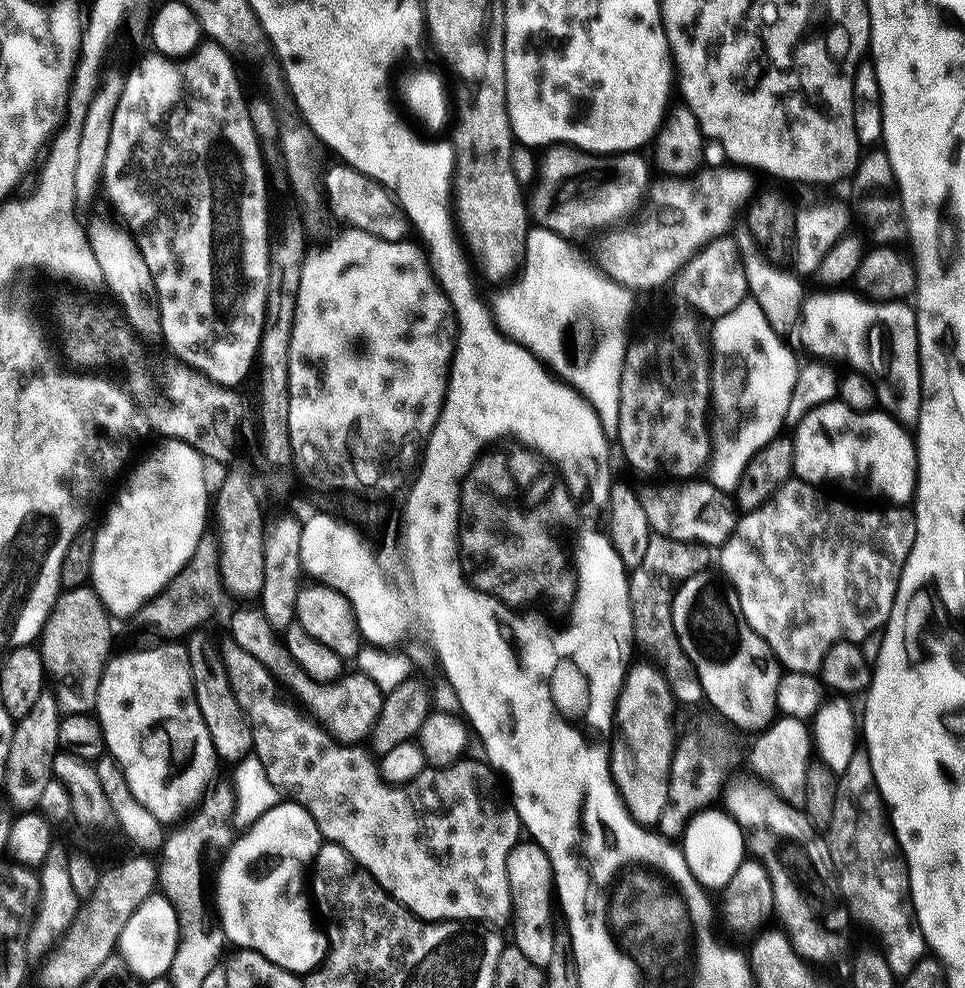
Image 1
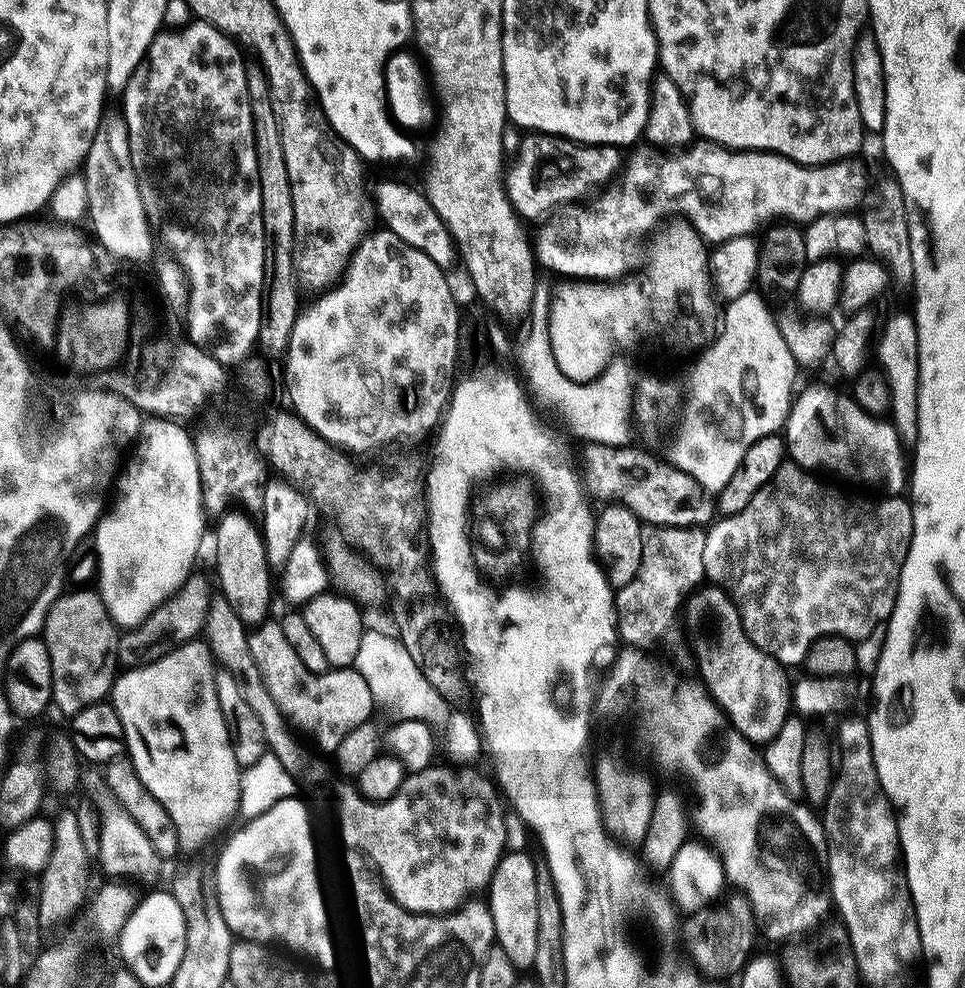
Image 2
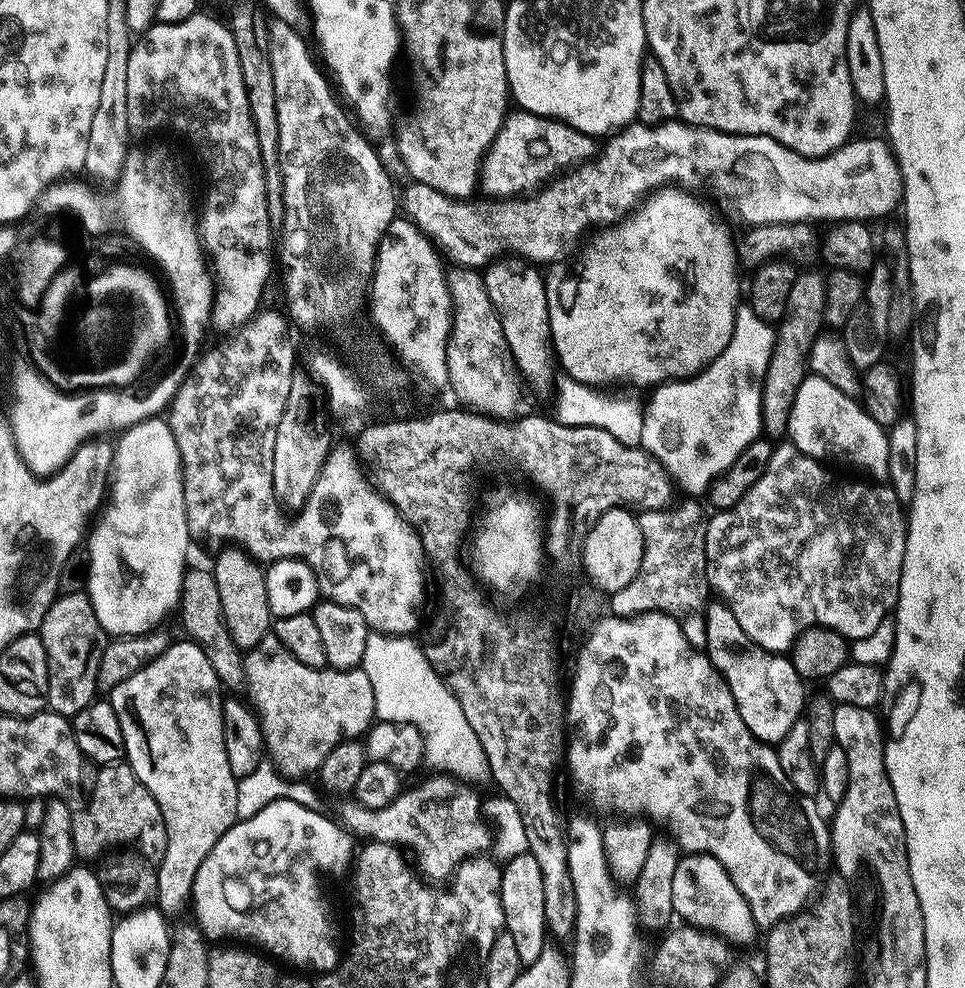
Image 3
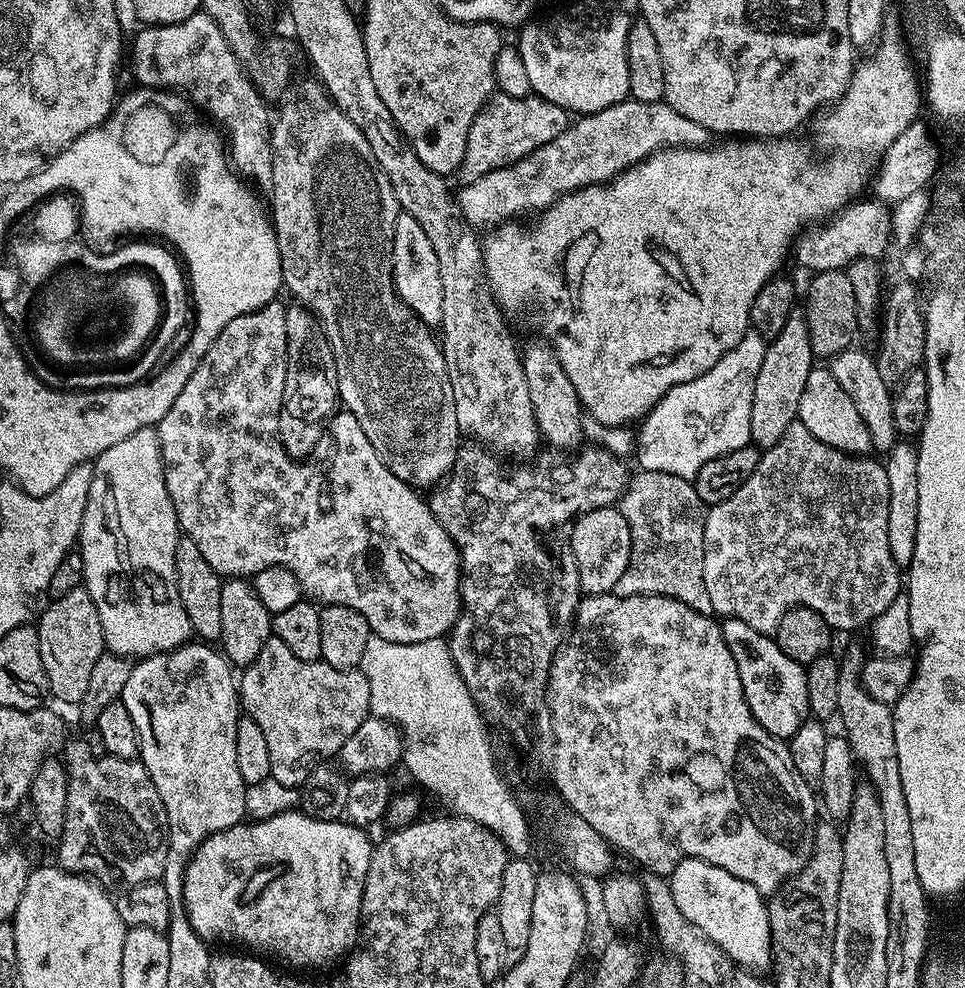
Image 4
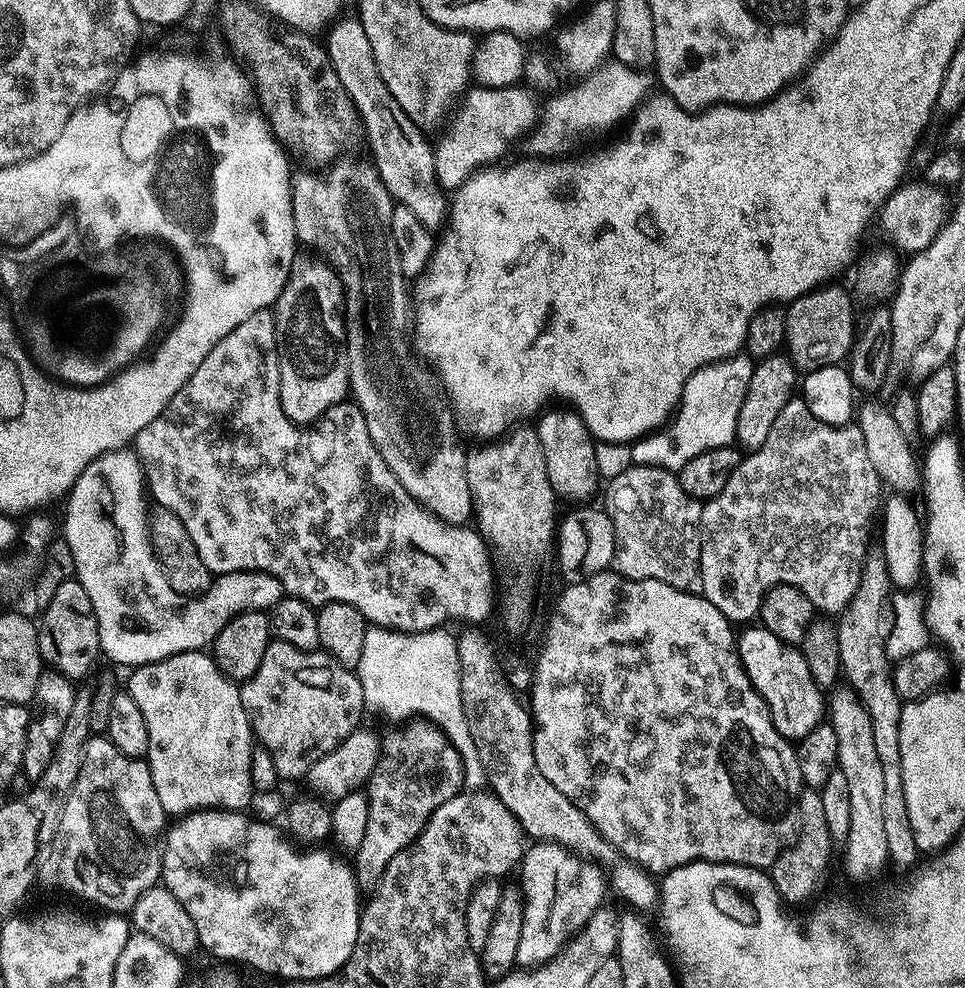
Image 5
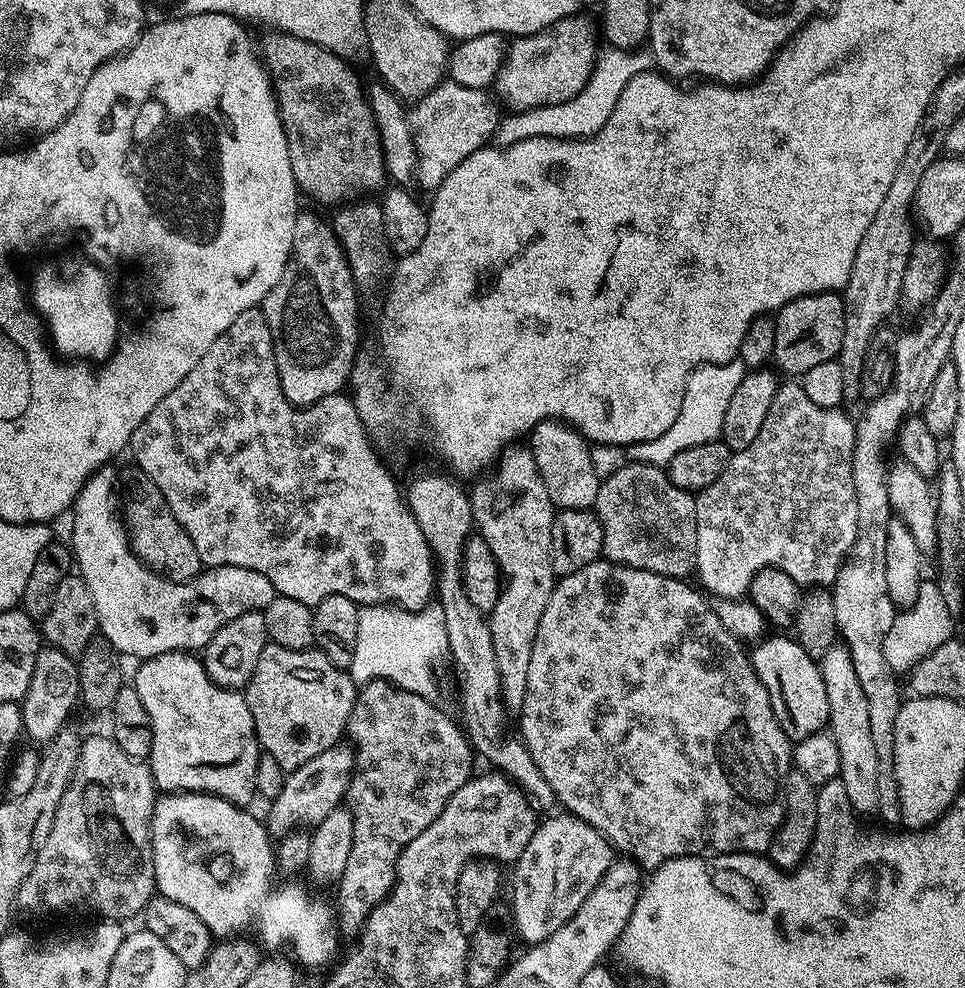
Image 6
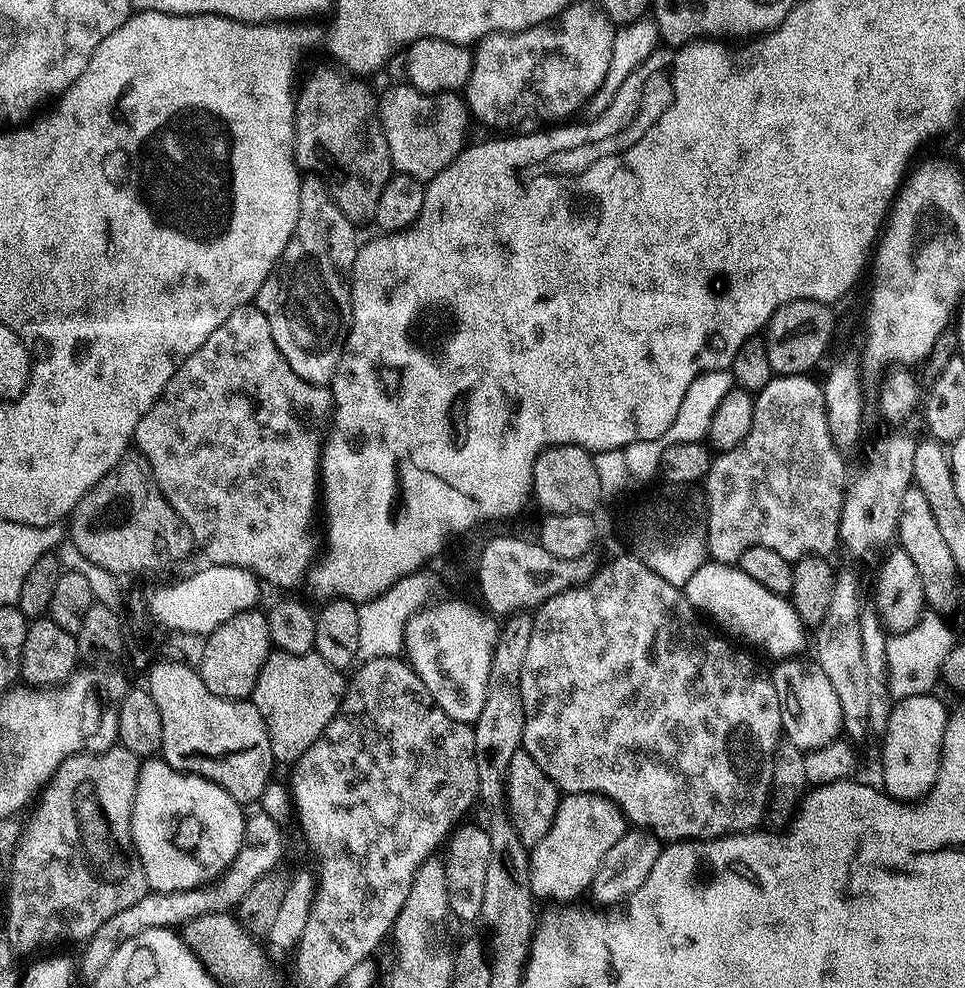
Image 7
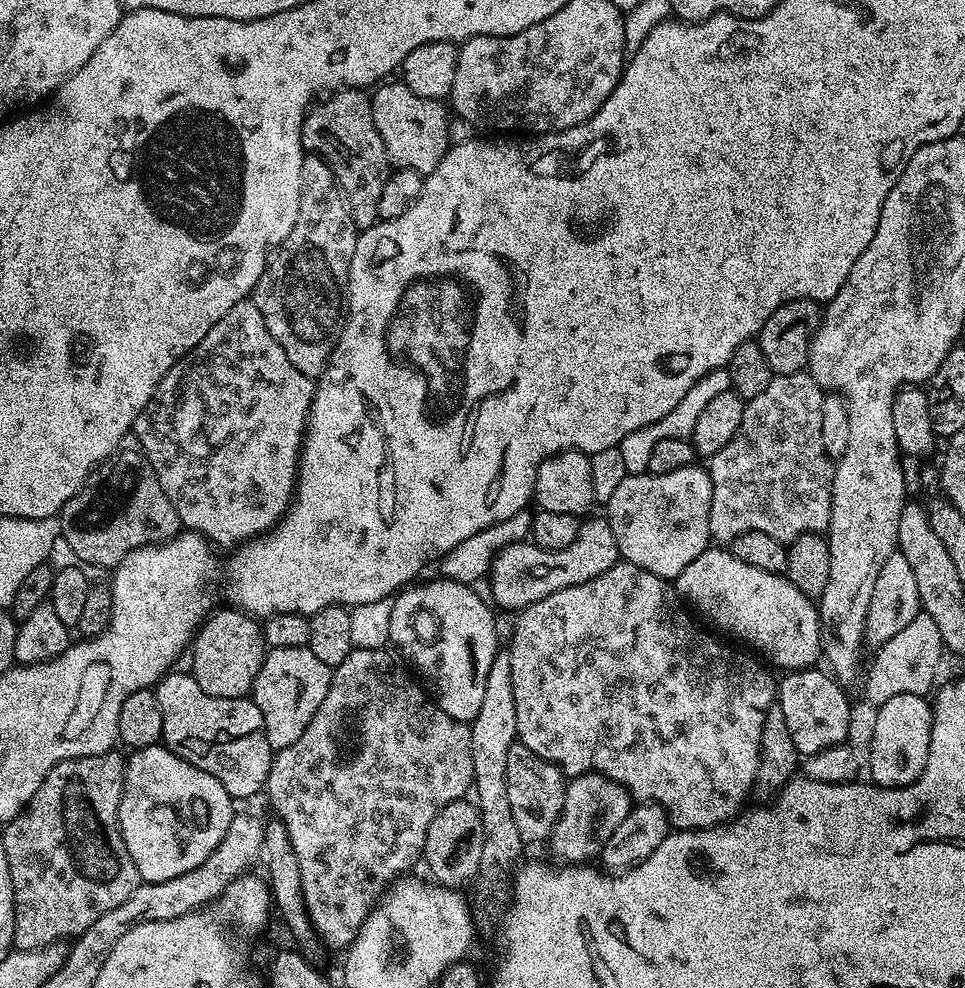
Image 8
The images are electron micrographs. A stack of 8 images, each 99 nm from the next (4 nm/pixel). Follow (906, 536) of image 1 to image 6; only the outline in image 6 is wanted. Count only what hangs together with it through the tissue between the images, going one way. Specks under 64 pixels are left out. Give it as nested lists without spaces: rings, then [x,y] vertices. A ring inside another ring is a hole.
[[[784,382],[777,387],[774,394],[774,402],[770,402],[770,410],[766,413],[766,418],[762,422],[762,430],[758,430],[758,438],[754,438],[754,442],[750,442],[750,446],[746,446],[746,450],[734,452],[730,459],[726,462],[726,468],[722,470],[722,474],[718,474],[718,478],[714,478],[714,482],[710,482],[710,486],[706,486],[696,496],[696,571],[695,575],[700,576],[700,580],[704,583],[703,591],[705,593],[713,592],[713,597],[722,600],[738,600],[748,595],[748,587],[754,578],[754,574],[758,574],[758,570],[763,568],[777,568],[786,574],[790,574],[790,578],[794,578],[794,582],[798,582],[801,586],[831,586],[836,581],[838,570],[844,565],[844,560],[848,556],[848,551],[854,546],[856,541],[856,531],[858,530],[858,502],[854,494],[854,474],[852,473],[852,459],[854,458],[854,446],[856,445],[856,426],[853,417],[848,417],[844,410],[840,408],[823,408],[822,406],[814,406],[814,402],[810,402],[810,398],[806,398],[806,390],[803,383],[800,382]]]

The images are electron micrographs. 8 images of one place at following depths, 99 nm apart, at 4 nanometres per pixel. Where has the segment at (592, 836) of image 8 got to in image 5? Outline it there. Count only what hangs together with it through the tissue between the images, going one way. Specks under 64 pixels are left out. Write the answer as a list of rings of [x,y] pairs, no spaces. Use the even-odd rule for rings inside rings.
[[[536,842],[525,851],[519,865],[518,883],[524,891],[524,917],[522,918],[522,939],[518,941],[517,965],[524,970],[533,970],[553,960],[564,947],[568,945],[576,933],[588,924],[589,918],[601,911],[604,900],[605,879],[598,876],[599,869],[591,863],[585,862],[580,857],[567,852],[565,848],[559,848],[557,844]]]

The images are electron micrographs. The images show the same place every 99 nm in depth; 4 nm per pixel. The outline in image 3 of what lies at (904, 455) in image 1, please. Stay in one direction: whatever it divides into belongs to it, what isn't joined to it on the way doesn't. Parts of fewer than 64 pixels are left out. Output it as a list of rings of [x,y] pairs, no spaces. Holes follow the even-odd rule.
[[[809,374],[802,386],[798,386],[798,394],[790,410],[788,436],[791,443],[815,460],[837,460],[840,464],[849,464],[876,482],[888,479],[890,450],[886,429],[874,420],[859,399],[842,394],[842,390],[838,390],[838,386],[830,386],[826,378]]]

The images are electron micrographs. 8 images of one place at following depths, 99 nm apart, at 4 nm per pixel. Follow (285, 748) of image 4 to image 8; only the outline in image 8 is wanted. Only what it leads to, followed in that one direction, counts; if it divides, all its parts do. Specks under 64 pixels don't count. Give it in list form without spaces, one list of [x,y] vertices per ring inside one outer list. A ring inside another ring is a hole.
[[[268,648],[264,654],[262,670],[254,678],[250,698],[262,710],[264,733],[274,750],[279,750],[298,742],[310,726],[310,718],[318,714],[322,698],[330,690],[333,669],[326,663],[314,658],[308,648]]]

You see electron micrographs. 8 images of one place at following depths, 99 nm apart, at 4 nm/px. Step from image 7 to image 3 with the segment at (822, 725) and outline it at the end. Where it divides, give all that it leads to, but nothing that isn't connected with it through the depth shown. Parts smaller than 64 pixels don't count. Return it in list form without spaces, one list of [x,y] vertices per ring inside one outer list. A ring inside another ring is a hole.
[[[723,602],[709,603],[704,614],[706,642],[703,647],[712,659],[712,665],[724,675],[742,714],[742,722],[764,744],[779,746],[782,738],[790,734],[790,726],[798,722],[806,712],[806,682],[794,670],[791,659],[778,652],[768,652],[758,646],[738,626],[738,618]]]

